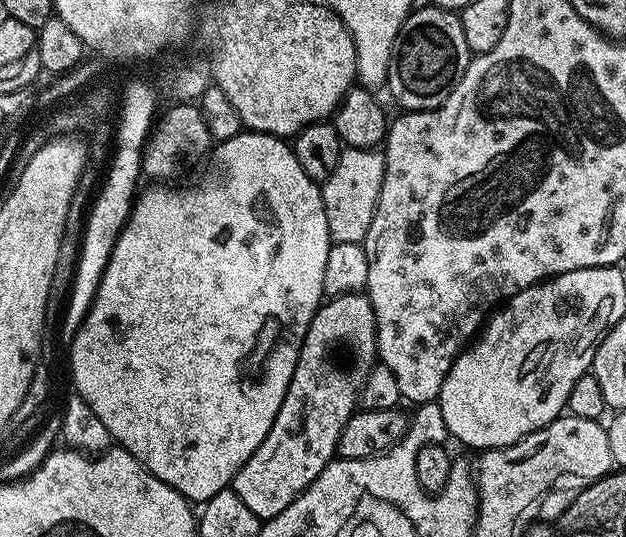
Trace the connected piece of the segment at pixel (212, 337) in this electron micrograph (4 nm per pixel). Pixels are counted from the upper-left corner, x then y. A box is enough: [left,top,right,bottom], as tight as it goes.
[71,130,333,502]

